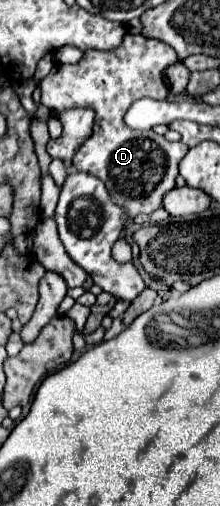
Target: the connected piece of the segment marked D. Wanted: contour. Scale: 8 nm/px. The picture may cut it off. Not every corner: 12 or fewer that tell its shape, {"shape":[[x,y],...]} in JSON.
{"shape":[[126,33],[40,83],[54,113],[94,109],[74,167],[130,217],[174,187],[188,145],[124,123],[164,101],[176,51]]}

